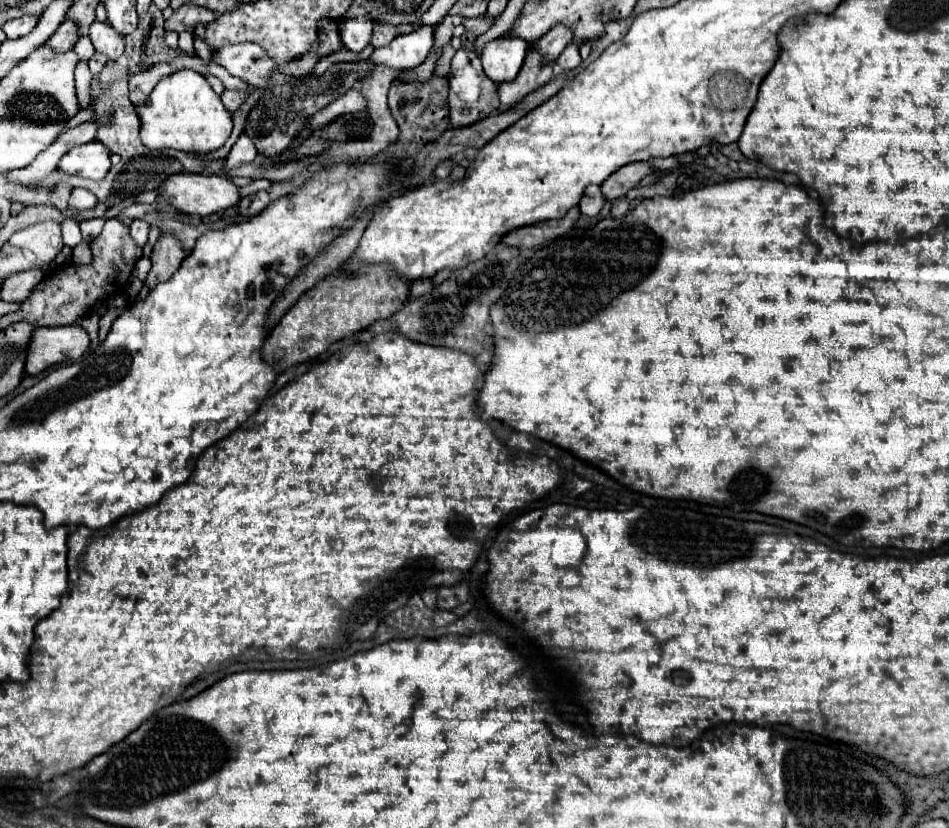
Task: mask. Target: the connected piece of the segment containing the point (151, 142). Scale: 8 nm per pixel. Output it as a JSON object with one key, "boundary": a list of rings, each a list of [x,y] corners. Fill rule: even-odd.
{"boundary":[[[179,70],[163,78],[149,98],[141,102],[137,116],[141,120],[141,140],[147,148],[175,148],[191,154],[217,152],[233,130],[231,114],[207,80],[193,70]]]}

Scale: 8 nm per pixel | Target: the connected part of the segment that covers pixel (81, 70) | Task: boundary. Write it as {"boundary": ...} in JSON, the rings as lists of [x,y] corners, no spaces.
{"boundary":[[[79,62],[75,70],[75,84],[77,84],[77,98],[81,110],[87,110],[91,106],[89,102],[89,84],[91,84],[91,72],[87,68],[87,62]]]}

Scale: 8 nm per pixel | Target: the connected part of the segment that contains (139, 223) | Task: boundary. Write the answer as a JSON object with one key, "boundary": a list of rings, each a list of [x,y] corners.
{"boundary":[[[133,220],[133,224],[129,226],[131,230],[131,238],[135,240],[135,244],[139,244],[141,248],[147,244],[147,232],[149,232],[149,224],[143,220]]]}

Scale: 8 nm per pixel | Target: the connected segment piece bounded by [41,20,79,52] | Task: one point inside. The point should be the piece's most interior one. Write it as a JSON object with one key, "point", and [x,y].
{"point":[64,39]}

